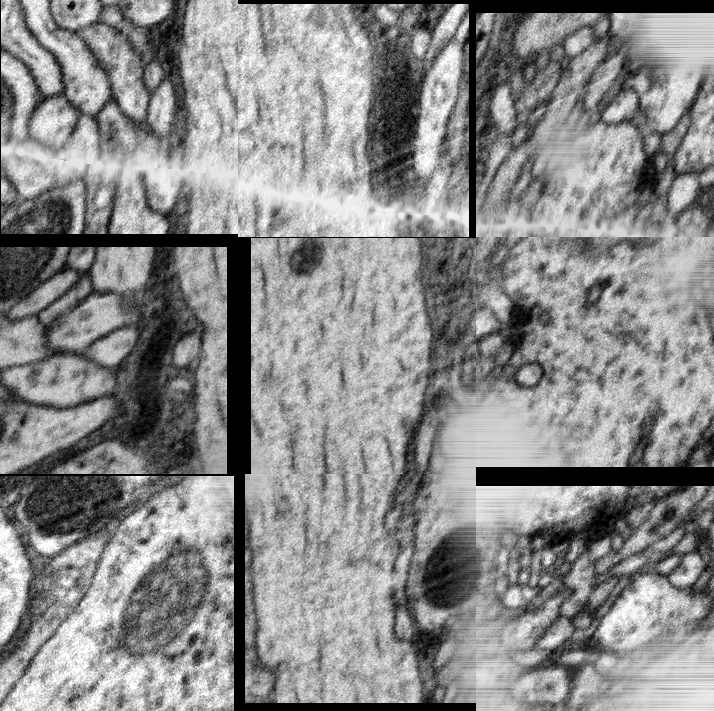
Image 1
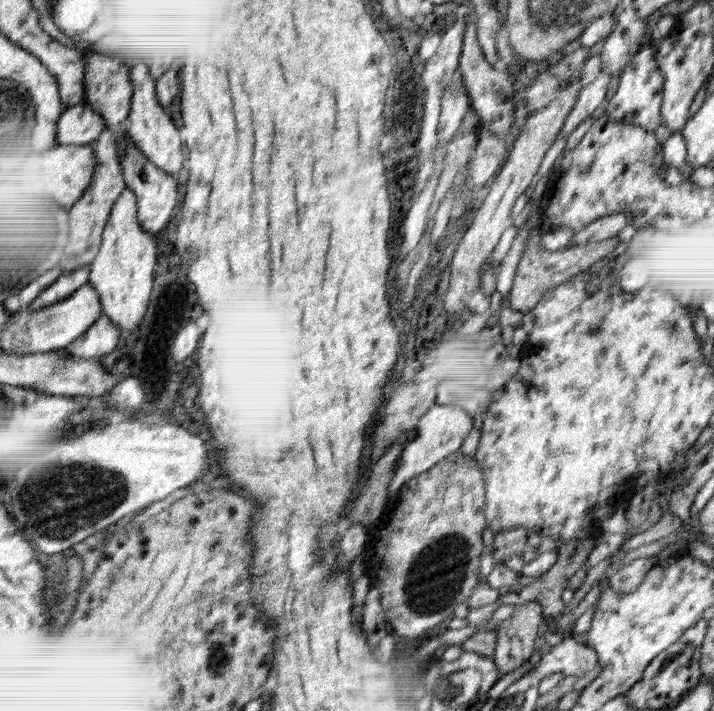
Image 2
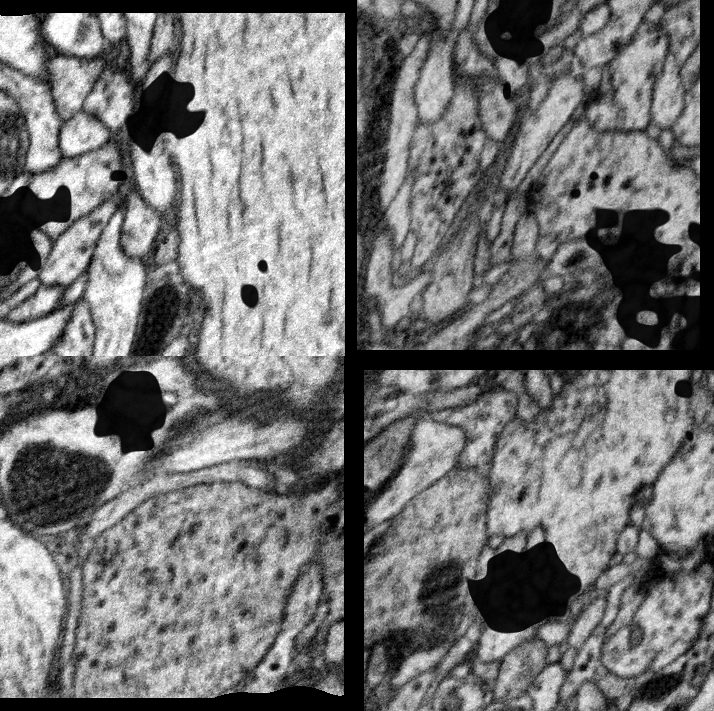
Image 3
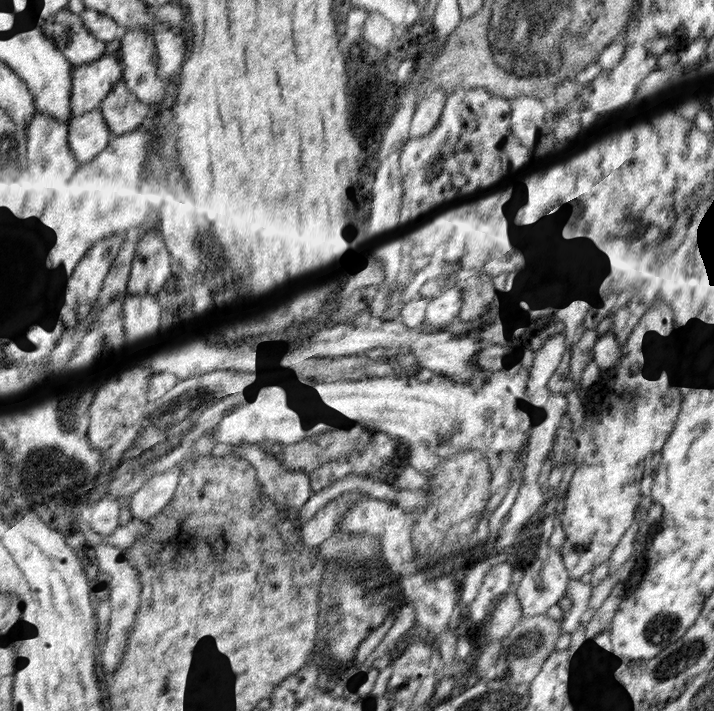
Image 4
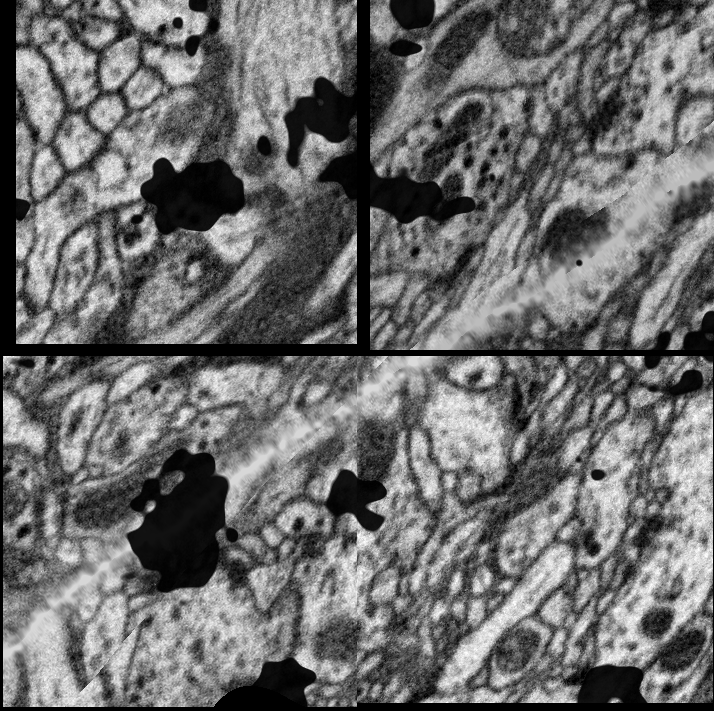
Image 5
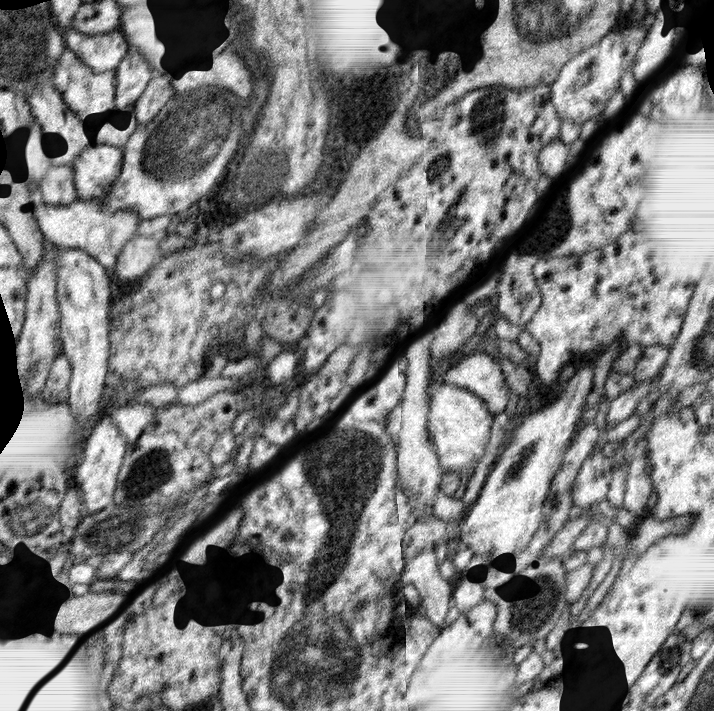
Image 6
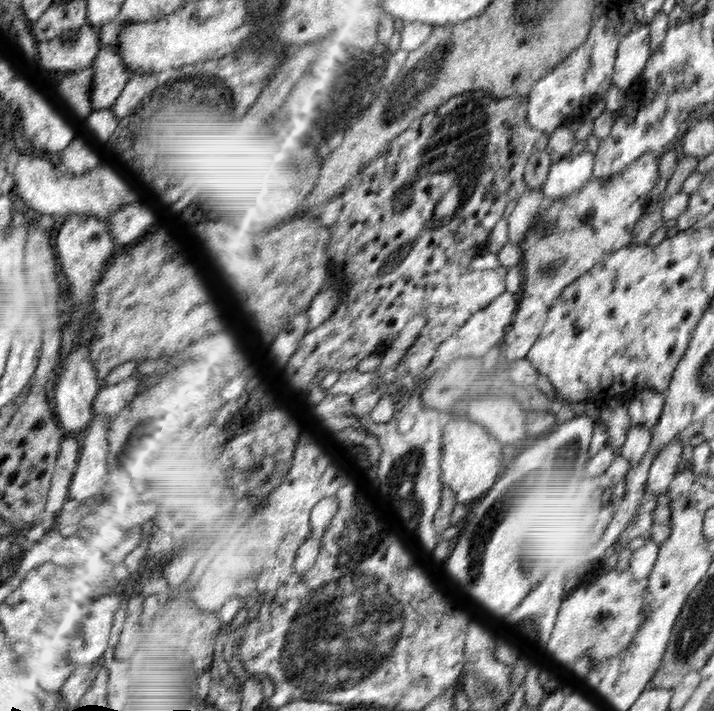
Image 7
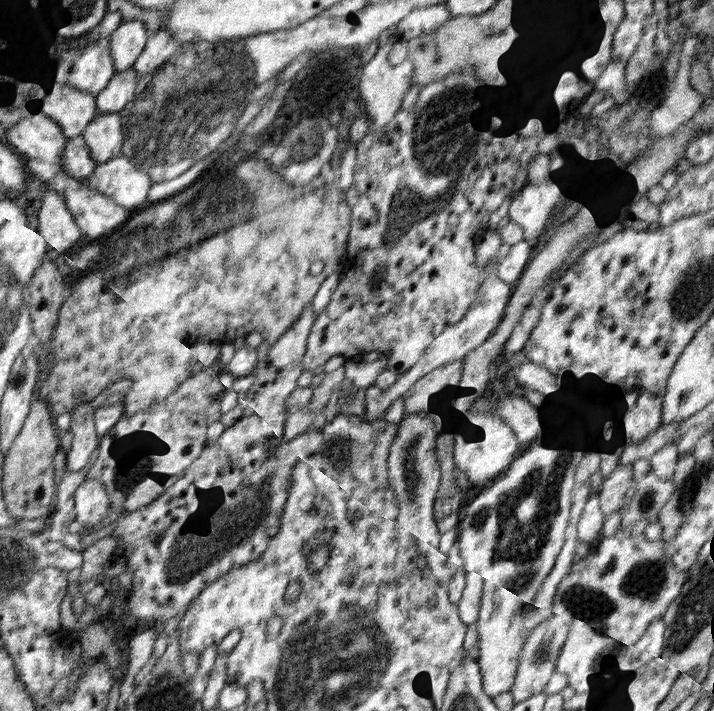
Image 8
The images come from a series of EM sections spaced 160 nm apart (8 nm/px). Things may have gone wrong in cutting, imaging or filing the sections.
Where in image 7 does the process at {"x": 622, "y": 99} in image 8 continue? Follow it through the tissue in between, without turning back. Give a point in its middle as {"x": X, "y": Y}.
{"x": 632, "y": 58}

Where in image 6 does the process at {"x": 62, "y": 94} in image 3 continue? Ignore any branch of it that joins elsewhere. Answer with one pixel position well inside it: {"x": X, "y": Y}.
{"x": 133, "y": 76}

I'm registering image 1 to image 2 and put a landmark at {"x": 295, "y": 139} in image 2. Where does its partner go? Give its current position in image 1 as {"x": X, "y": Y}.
{"x": 279, "y": 142}

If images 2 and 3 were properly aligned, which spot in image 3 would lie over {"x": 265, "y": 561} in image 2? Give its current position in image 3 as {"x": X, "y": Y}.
{"x": 252, "y": 547}

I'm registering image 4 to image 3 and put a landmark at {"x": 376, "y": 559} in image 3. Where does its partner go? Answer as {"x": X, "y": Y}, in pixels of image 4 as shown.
{"x": 383, "y": 526}

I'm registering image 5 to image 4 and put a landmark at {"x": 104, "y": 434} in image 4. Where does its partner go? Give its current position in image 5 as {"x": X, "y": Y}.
{"x": 110, "y": 463}

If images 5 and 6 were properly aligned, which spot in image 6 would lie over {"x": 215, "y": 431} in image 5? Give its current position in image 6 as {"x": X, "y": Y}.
{"x": 246, "y": 458}

